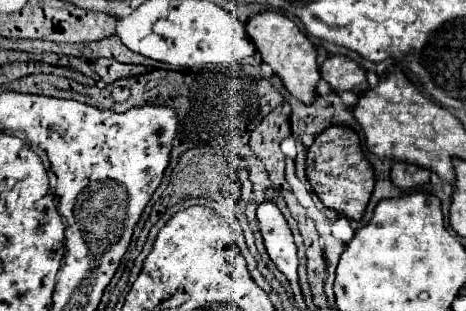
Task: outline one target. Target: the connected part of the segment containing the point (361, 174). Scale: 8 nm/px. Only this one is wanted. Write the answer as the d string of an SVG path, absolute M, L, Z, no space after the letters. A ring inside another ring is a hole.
M330 126L318 134L314 144L308 148L306 176L326 208L336 210L340 216L350 220L362 218L374 190L374 170L366 160L360 148L360 138L354 130L348 126Z

